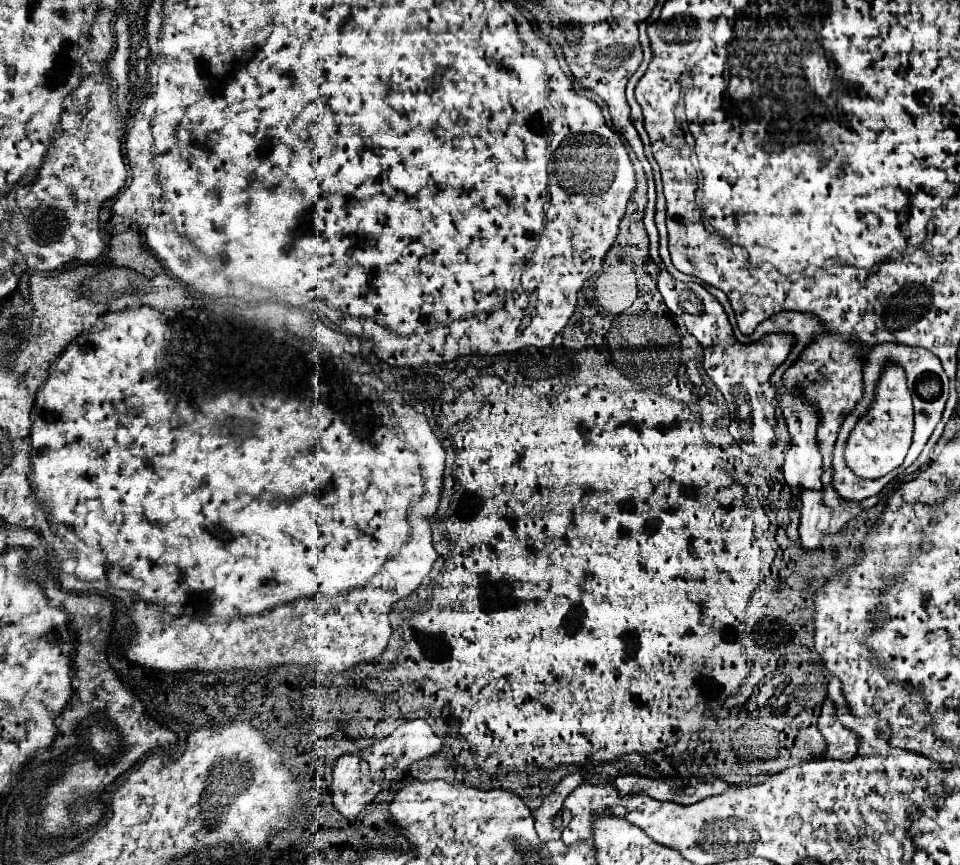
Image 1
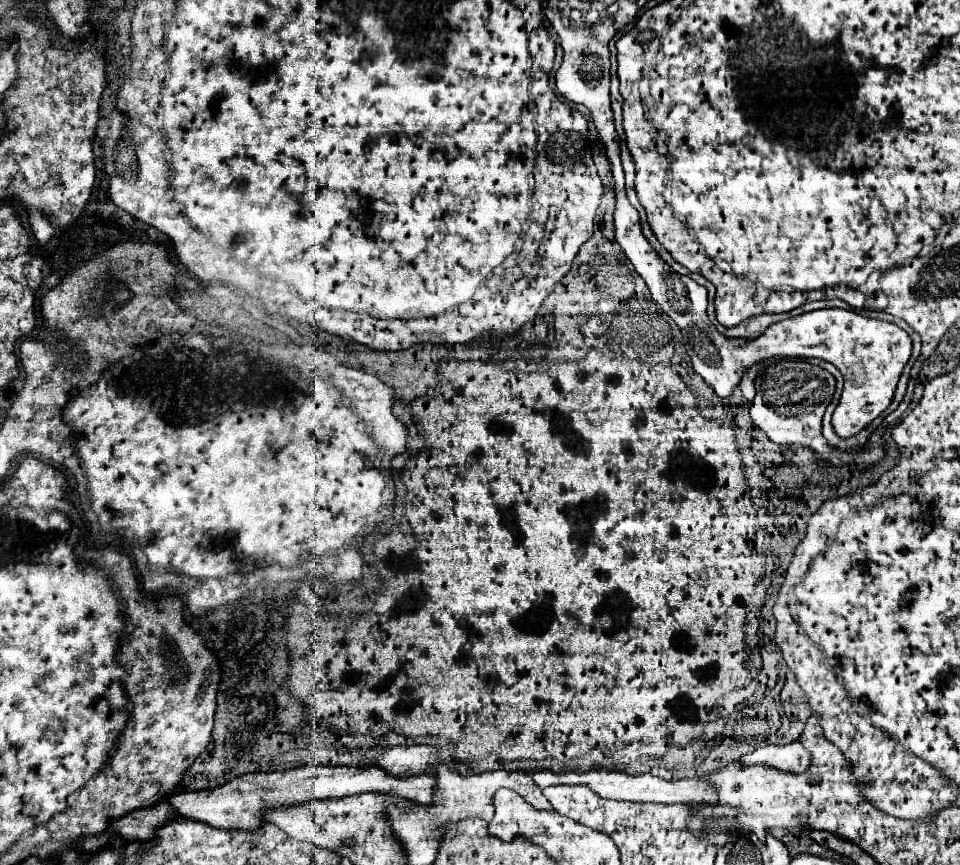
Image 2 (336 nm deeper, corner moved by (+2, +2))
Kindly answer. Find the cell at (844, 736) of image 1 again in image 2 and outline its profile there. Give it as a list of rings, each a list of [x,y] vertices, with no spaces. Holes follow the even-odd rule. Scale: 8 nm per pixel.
[[[792,741],[788,745],[766,745],[760,747],[748,755],[742,755],[736,763],[748,767],[748,765],[768,765],[772,769],[780,769],[782,773],[804,773],[808,765],[812,763],[812,755],[804,745],[798,741]]]

